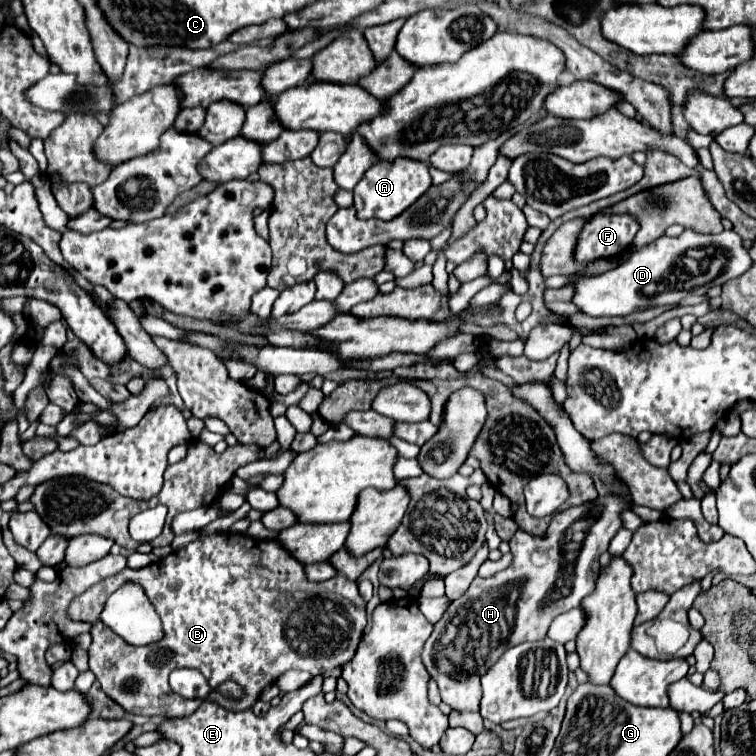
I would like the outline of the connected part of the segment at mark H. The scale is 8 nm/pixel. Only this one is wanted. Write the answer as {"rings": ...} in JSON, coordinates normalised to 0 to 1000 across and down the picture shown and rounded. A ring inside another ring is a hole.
{"rings":[[[790,657],[782,665],[755,671],[745,679],[731,681],[718,710],[687,700],[673,716],[679,745],[652,763],[626,766],[620,782],[594,798],[586,816],[573,827],[573,837],[565,845],[557,866],[562,885],[581,906],[586,930],[591,930],[602,940],[634,940],[636,893],[644,890],[644,885],[652,882],[673,856],[681,856],[692,848],[721,845],[737,813],[766,803],[769,792],[787,782],[787,771],[795,758],[792,734],[803,729],[806,716],[821,700],[819,681],[827,668],[827,657]],[[766,687],[782,687],[782,697],[776,700],[761,745],[753,745],[747,742],[742,724],[747,718],[753,697]],[[708,729],[718,729],[718,747],[710,747],[710,742],[705,739]],[[731,782],[737,782],[737,792],[726,795],[726,784]],[[599,840],[615,840],[615,848],[602,848]],[[618,845],[623,848],[623,866],[618,866]]]}

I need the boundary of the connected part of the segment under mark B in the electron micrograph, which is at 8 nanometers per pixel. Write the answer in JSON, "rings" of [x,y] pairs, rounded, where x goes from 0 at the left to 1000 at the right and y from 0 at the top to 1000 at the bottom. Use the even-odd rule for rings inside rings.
{"rings":[[[284,705],[284,708],[263,708],[255,718],[242,724],[239,729],[224,731],[218,739],[210,739],[187,753],[165,750],[157,761],[147,761],[134,771],[118,776],[110,787],[104,787],[94,803],[91,816],[120,824],[123,851],[118,856],[118,885],[126,890],[136,914],[155,927],[165,940],[181,946],[210,946],[210,948],[247,948],[258,938],[263,938],[271,927],[290,930],[303,940],[327,940],[335,938],[345,914],[364,903],[366,896],[382,885],[406,888],[411,893],[433,890],[435,885],[459,877],[478,848],[480,829],[485,827],[483,816],[483,795],[472,782],[472,771],[446,761],[443,766],[411,771],[403,763],[401,745],[388,739],[369,716],[364,713],[335,713],[324,705]],[[163,771],[181,771],[192,779],[192,787],[202,798],[208,813],[216,821],[216,845],[200,851],[194,856],[168,853],[168,848],[152,840],[142,827],[131,824],[131,813],[136,808],[136,798],[144,792],[149,782],[155,782]],[[229,885],[261,885],[274,898],[276,914],[274,925],[245,925],[226,914],[224,890]],[[295,901],[311,901],[321,906],[324,919],[316,927],[295,922],[287,909]]]}

